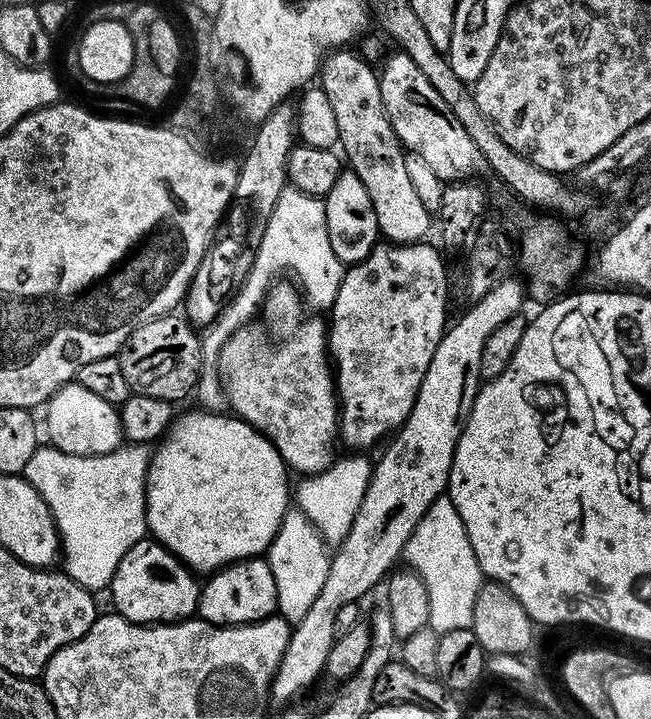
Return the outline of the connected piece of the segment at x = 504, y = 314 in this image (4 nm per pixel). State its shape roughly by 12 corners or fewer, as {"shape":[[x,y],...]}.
{"shape":[[525,281],[472,300],[375,461],[326,582],[272,680],[295,701],[325,675],[338,610],[397,567],[447,491],[482,387],[482,346]]}

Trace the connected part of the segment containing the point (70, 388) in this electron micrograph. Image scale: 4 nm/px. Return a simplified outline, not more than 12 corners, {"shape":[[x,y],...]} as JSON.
{"shape":[[76,380],[45,407],[49,443],[69,456],[123,441],[119,409]]}

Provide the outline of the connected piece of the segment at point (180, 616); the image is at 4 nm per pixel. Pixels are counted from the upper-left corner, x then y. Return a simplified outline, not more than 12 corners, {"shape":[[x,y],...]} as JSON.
{"shape":[[138,541],[110,585],[115,615],[178,624],[197,615],[197,577]]}

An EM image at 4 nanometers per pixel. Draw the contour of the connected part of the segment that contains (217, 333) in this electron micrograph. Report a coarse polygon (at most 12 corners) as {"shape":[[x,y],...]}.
{"shape":[[285,187],[250,270],[203,329],[205,357],[259,313],[288,271],[331,309],[345,264],[323,199]]}

